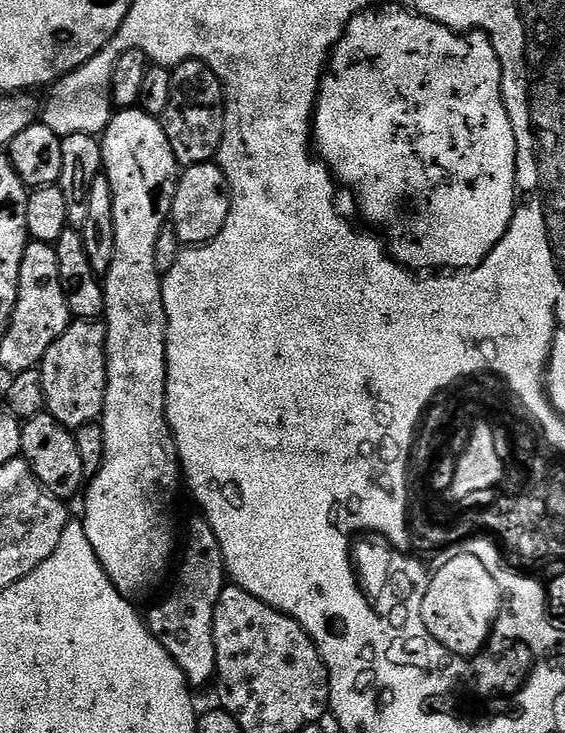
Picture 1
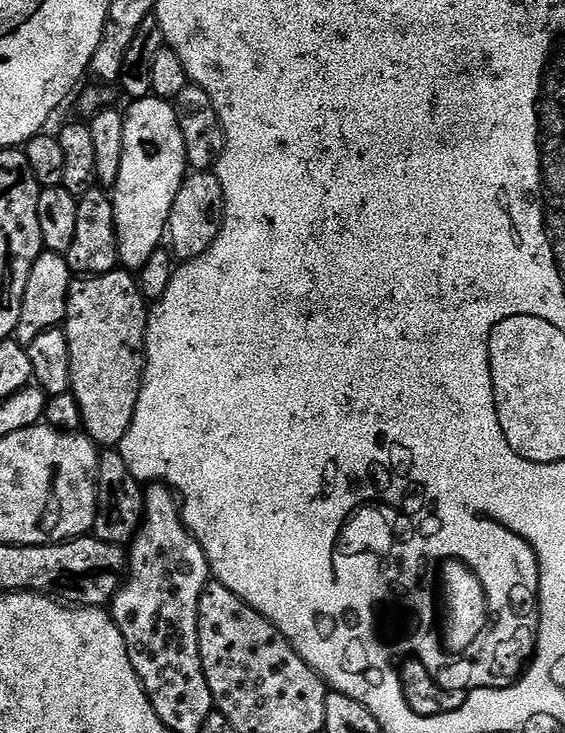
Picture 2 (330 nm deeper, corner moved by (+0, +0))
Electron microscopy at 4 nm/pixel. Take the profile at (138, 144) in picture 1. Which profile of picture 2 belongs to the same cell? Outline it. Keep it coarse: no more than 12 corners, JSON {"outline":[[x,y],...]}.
{"outline":[[176,109],[124,112],[111,189],[120,264],[165,243],[189,171]]}

